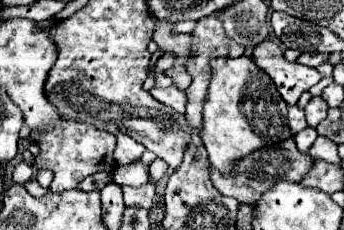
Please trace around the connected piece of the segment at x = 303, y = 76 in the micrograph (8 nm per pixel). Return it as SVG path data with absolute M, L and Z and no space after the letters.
M263 41L253 49L253 61L259 69L265 69L281 97L293 105L301 97L303 91L309 91L313 85L319 83L321 75L313 67L305 67L301 63L289 63L283 57L283 51L273 41Z

